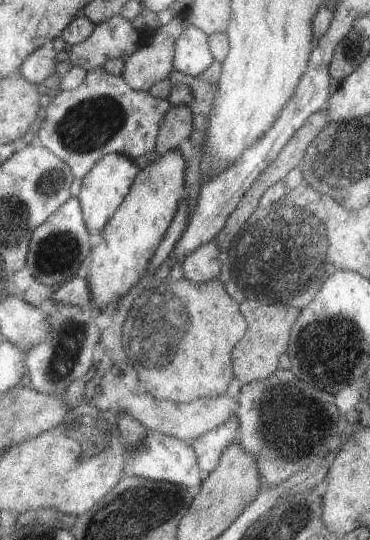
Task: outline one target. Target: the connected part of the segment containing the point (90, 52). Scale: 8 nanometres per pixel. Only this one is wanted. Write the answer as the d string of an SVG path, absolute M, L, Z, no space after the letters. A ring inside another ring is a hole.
M124 17L108 19L95 25L94 31L68 51L70 63L84 68L86 72L103 69L108 60L128 60L143 42L140 30L135 29Z

